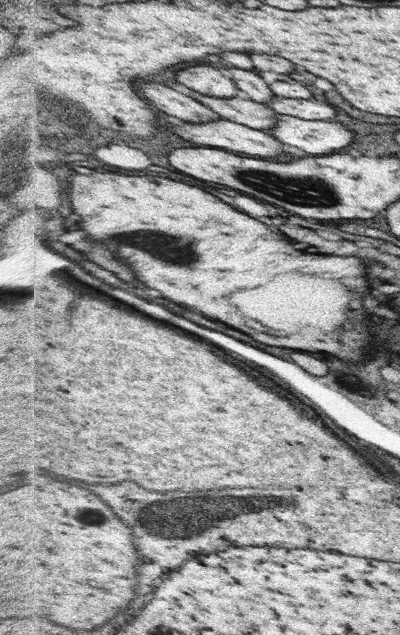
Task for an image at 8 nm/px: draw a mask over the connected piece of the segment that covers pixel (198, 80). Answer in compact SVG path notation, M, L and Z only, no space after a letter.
M189 66L179 70L179 82L187 84L197 92L221 98L235 98L240 96L241 88L231 76L226 76L213 66Z

